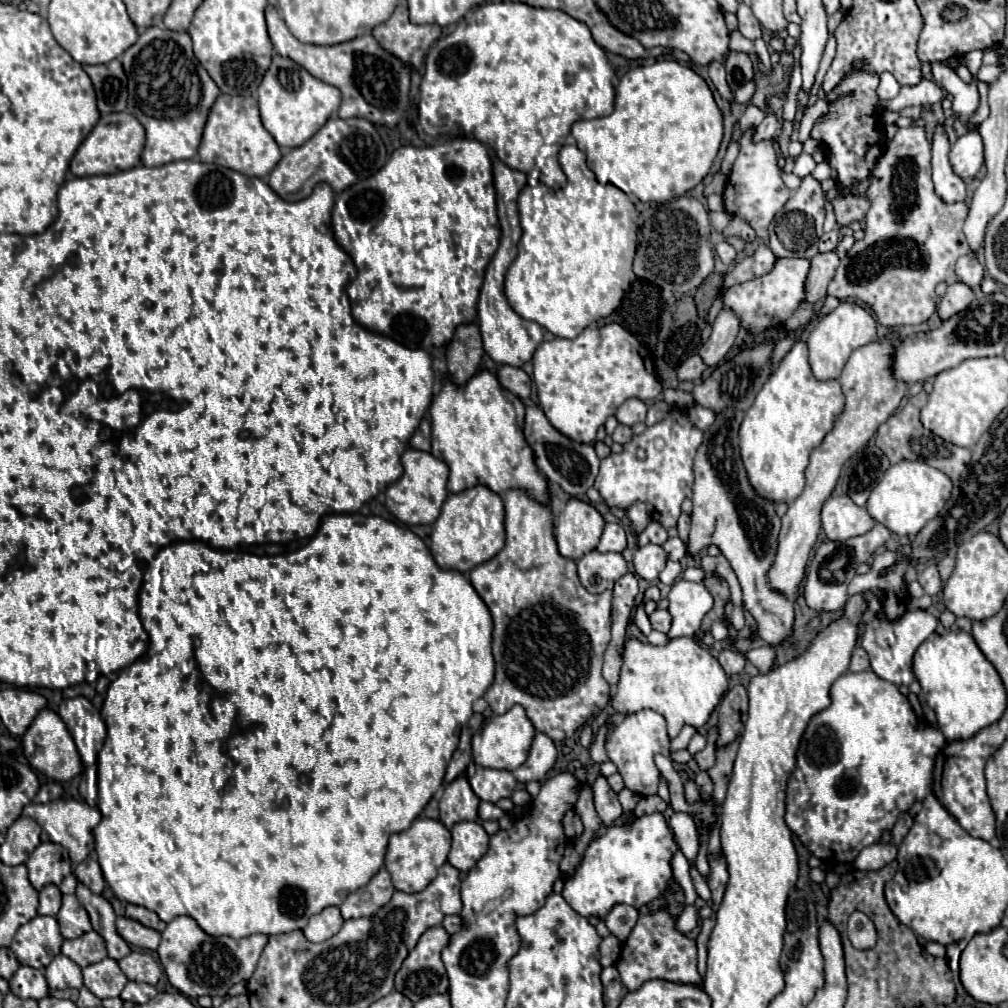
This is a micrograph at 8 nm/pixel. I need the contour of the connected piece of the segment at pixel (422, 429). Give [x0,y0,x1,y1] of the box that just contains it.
[410,419,430,451]

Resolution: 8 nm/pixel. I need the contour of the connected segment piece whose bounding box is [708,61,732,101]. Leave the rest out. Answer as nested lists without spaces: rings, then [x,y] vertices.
[[[714,61],[714,63],[708,67],[708,71],[714,73],[714,85],[716,85],[716,89],[720,91],[720,95],[722,95],[724,99],[730,99],[730,101],[732,101],[732,91],[730,91],[730,87],[728,87],[728,83],[726,83],[726,71],[724,71],[724,65]]]

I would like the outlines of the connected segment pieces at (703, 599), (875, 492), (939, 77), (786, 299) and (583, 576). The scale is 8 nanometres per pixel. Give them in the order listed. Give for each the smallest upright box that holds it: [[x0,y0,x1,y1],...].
[[668,579,712,637],[866,461,952,537],[932,63,980,131],[724,259,810,333],[578,551,628,593]]

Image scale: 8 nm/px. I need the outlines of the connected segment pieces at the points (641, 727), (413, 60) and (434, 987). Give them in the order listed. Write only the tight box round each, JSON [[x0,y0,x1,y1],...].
[[604,709,670,797],[372,1,442,69],[396,927,450,1003]]

